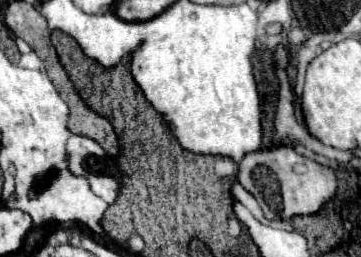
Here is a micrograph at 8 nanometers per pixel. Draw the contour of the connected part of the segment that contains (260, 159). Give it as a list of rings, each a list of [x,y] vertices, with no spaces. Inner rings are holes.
[[[290,145],[246,153],[238,165],[236,177],[258,199],[268,219],[290,219],[294,215],[318,213],[336,191],[336,171],[296,153]]]

